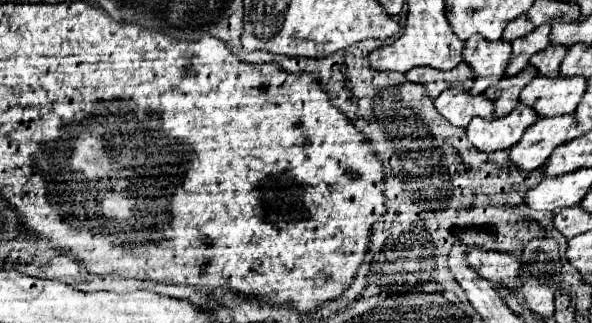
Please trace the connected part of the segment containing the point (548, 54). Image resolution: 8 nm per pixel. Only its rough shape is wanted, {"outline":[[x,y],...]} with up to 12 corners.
{"outline":[[550,44],[530,58],[544,76],[558,76],[566,46]]}

